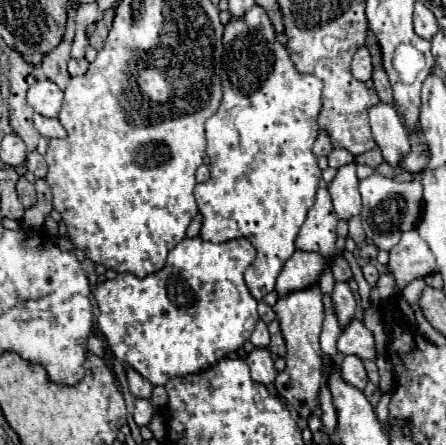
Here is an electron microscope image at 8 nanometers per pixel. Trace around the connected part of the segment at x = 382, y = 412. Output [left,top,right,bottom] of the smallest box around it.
[375,393,391,423]

